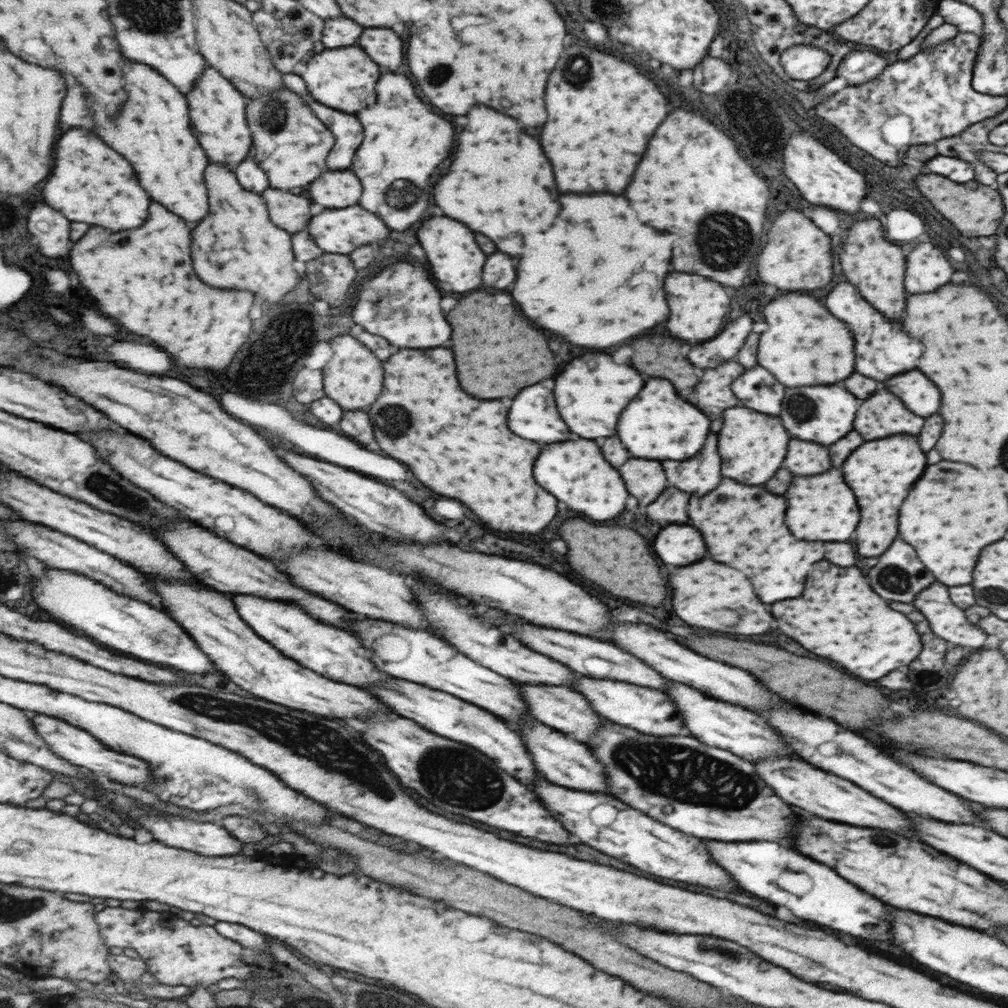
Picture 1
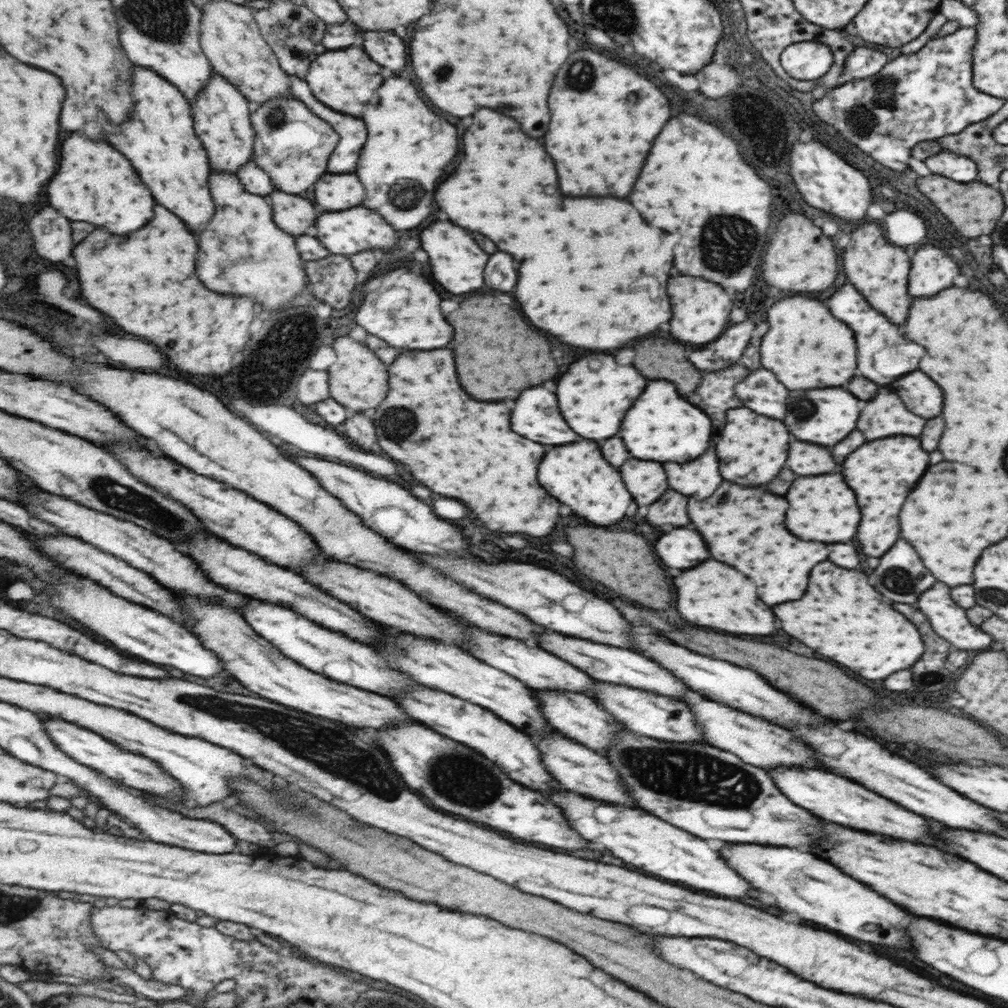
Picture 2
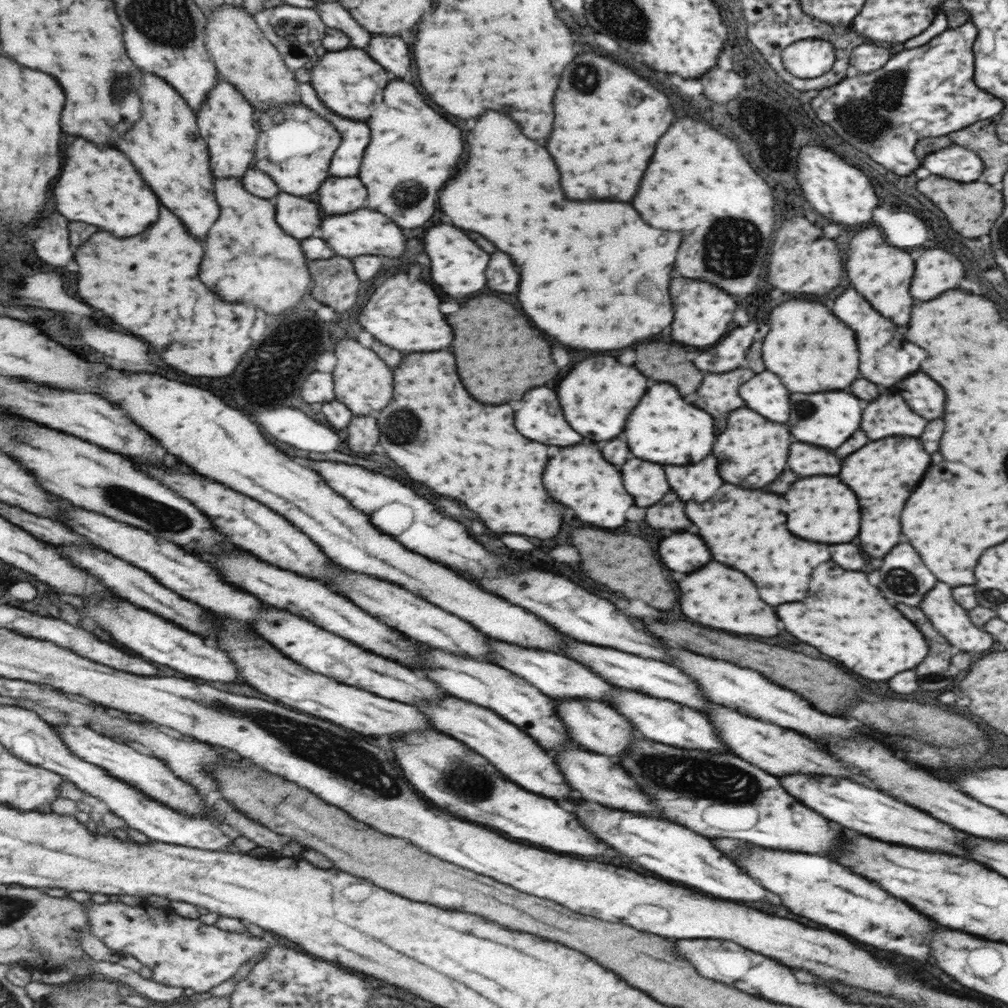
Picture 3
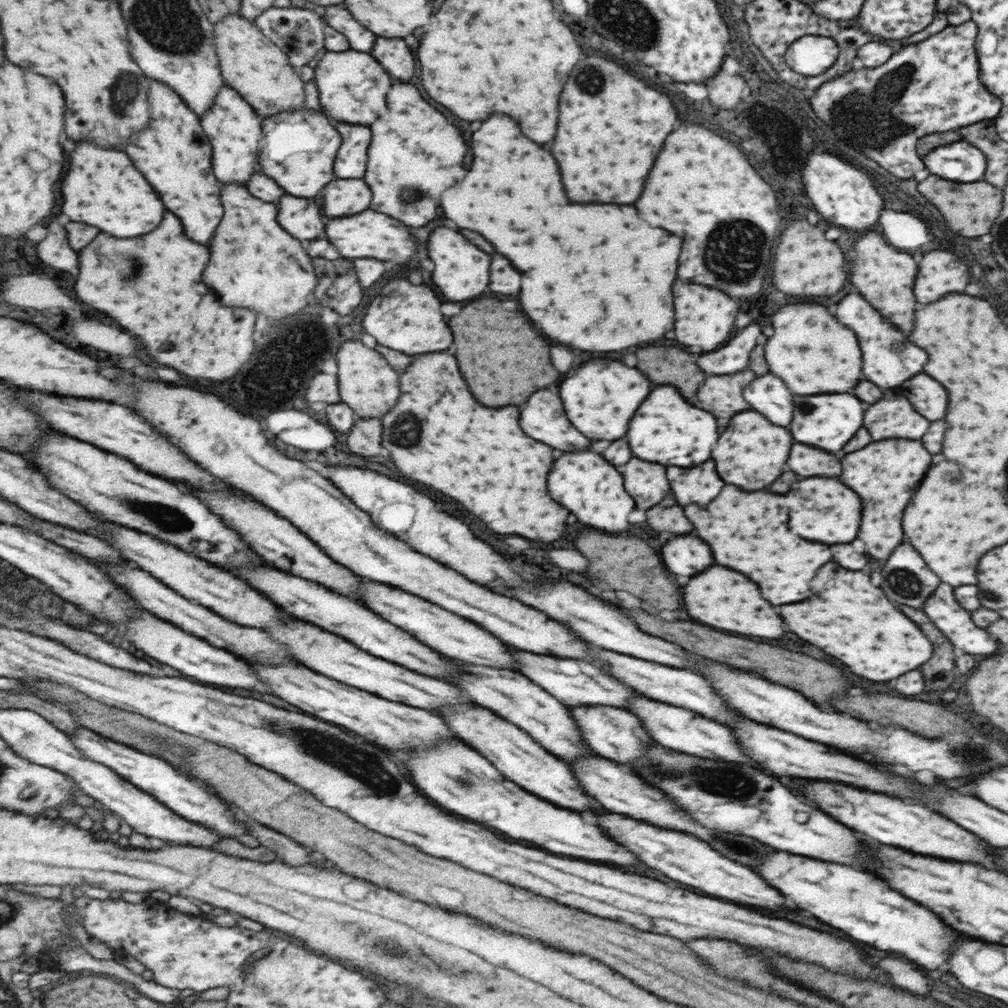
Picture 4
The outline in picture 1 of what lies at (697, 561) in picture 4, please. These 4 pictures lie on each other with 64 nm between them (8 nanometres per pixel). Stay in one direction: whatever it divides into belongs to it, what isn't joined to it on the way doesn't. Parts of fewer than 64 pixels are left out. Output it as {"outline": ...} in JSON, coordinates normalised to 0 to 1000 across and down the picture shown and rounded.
{"outline":[[[662,520],[648,536],[654,556],[666,562],[682,562],[699,552],[699,542],[693,528],[686,522]]]}

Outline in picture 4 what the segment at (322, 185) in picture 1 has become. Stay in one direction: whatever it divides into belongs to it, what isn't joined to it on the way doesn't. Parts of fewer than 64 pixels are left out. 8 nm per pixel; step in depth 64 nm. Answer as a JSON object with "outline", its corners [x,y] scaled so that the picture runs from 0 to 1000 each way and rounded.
{"outline":[[[332,179],[324,185],[320,194],[322,210],[326,214],[348,214],[366,204],[368,190],[358,179]]]}

